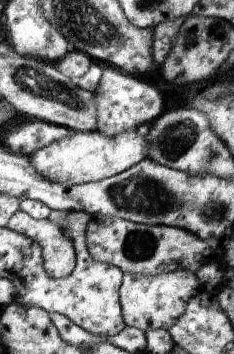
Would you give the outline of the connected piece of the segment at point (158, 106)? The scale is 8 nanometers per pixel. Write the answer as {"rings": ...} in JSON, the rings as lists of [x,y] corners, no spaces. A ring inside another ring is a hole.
{"rings":[[[101,65],[102,72],[96,97],[96,130],[115,137],[125,130],[135,129],[139,124],[149,124],[166,108],[166,100],[155,89],[152,80],[141,75],[121,72],[119,68]]]}

